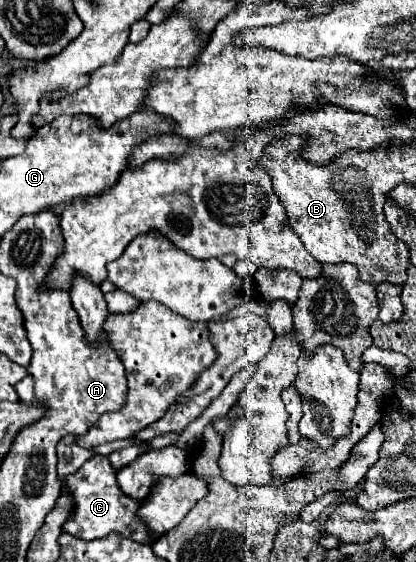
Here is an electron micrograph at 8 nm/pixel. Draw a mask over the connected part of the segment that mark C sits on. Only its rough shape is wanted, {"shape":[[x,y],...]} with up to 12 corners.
{"shape":[[105,455],[63,485],[77,509],[65,531],[101,539],[117,531],[139,543],[155,533],[137,517]]}

